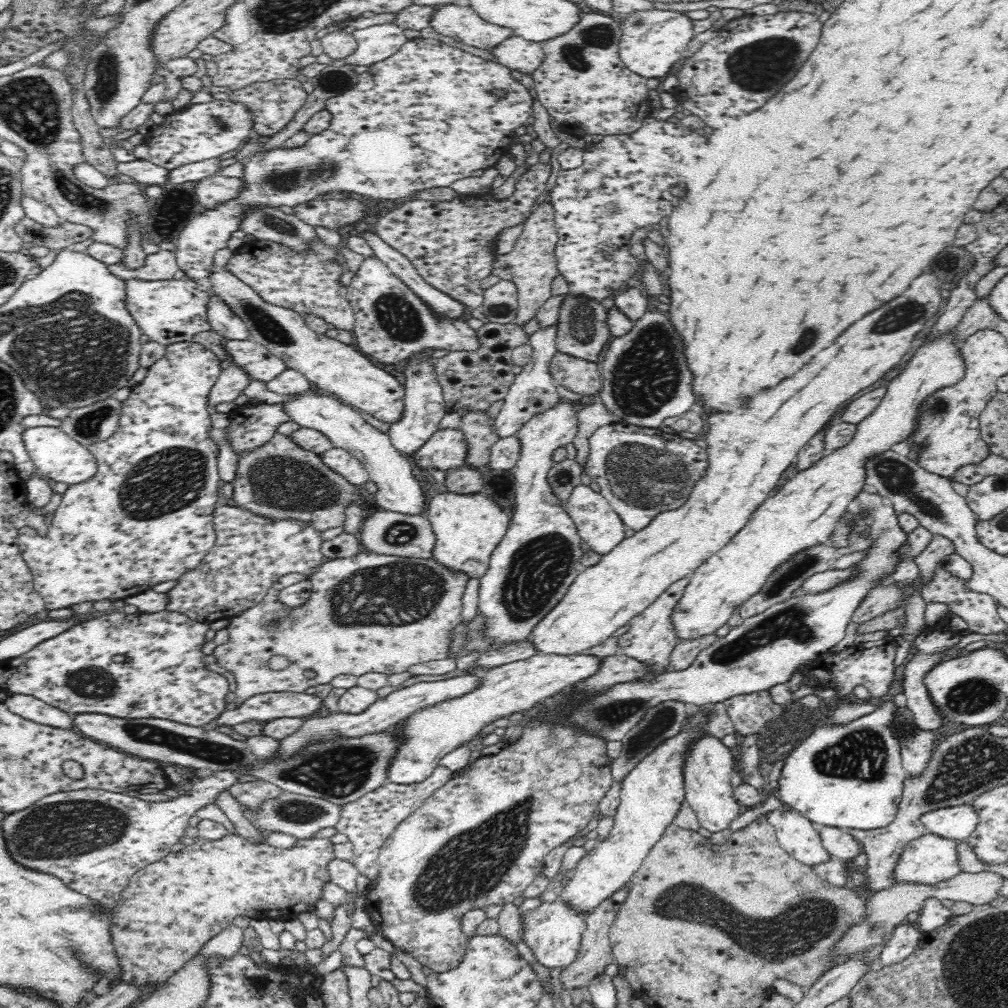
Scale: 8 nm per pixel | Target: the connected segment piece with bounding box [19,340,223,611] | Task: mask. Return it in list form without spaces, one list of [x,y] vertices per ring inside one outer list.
[[[177,342],[166,346],[164,358],[160,358],[150,366],[148,374],[142,382],[131,387],[130,398],[122,402],[122,416],[116,432],[108,439],[91,444],[88,449],[96,457],[97,472],[92,479],[78,485],[70,485],[62,496],[61,503],[55,508],[48,520],[48,532],[45,537],[33,534],[33,531],[24,527],[19,532],[19,549],[22,558],[27,562],[33,574],[33,583],[36,592],[45,602],[47,610],[68,608],[81,602],[98,602],[99,600],[120,600],[129,596],[140,594],[151,589],[152,586],[168,580],[177,580],[185,572],[199,566],[200,561],[212,550],[216,540],[212,512],[218,502],[218,487],[221,487],[219,471],[217,468],[218,445],[210,437],[212,411],[208,405],[208,394],[217,384],[222,374],[222,361],[218,356],[197,342]]]

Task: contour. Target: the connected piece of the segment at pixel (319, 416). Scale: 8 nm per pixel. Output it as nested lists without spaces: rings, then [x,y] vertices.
[[[317,388],[286,395],[288,400],[282,404],[290,421],[296,422],[301,427],[311,428],[317,434],[326,435],[329,445],[351,452],[362,462],[369,472],[369,480],[378,487],[375,498],[381,509],[402,514],[425,512],[426,498],[421,491],[420,482],[412,476],[411,459],[394,448],[387,433],[364,421],[356,408],[343,404],[332,395],[320,392]]]

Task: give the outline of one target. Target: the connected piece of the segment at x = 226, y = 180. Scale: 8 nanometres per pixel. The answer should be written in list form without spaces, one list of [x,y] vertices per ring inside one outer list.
[[[212,175],[202,179],[195,191],[202,205],[202,211],[215,209],[226,201],[235,199],[242,191],[245,191],[243,178]]]

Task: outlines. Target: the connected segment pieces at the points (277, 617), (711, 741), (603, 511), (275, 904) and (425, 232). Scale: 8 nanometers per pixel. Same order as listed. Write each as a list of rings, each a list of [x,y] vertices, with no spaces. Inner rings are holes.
[[[362,550],[353,557],[329,560],[312,574],[290,573],[281,576],[268,589],[260,604],[230,620],[227,642],[216,646],[212,655],[232,680],[233,694],[230,699],[236,707],[259,694],[308,692],[308,687],[313,689],[315,686],[328,684],[341,674],[357,677],[368,673],[388,676],[400,674],[412,665],[446,658],[452,641],[450,630],[463,620],[462,596],[468,580],[466,573],[450,571],[432,558],[379,555]],[[306,580],[312,585],[309,599],[296,610],[286,610],[276,597],[278,592],[286,586]],[[272,656],[284,656],[290,664],[282,670],[273,670],[268,665]]]
[[[704,735],[691,746],[685,758],[683,770],[685,800],[696,814],[700,827],[713,834],[728,830],[731,822],[744,811],[735,799],[734,787],[730,783],[730,776],[737,767],[734,755],[735,752],[726,747],[720,739],[712,735]]]
[[[582,484],[576,486],[562,507],[564,507],[564,511],[575,522],[581,540],[584,540],[594,552],[601,555],[608,554],[608,552],[625,539],[624,531],[626,528],[622,519],[620,519],[618,513],[612,508],[608,499],[599,492],[592,490],[590,486]]]
[[[227,835],[220,839],[204,839],[198,837],[195,839],[194,844],[186,846],[181,852],[172,852],[158,862],[149,864],[147,867],[141,868],[138,872],[132,875],[131,880],[128,882],[127,888],[122,892],[122,896],[117,905],[110,910],[110,937],[112,937],[112,945],[116,950],[118,956],[118,965],[120,965],[119,980],[128,985],[138,985],[140,989],[147,989],[150,985],[156,983],[164,983],[176,970],[180,970],[199,951],[203,948],[204,944],[216,936],[224,928],[232,925],[232,920],[236,916],[257,916],[260,919],[278,918],[282,921],[289,918],[296,918],[300,912],[314,909],[314,904],[318,902],[318,898],[322,897],[322,886],[331,882],[328,875],[326,864],[336,858],[334,855],[334,844],[330,839],[326,838],[310,838],[310,839],[297,839],[296,846],[288,849],[280,849],[269,846],[267,844],[257,843],[251,839],[243,838],[240,835]]]
[[[547,158],[528,166],[516,181],[514,193],[504,201],[486,196],[458,195],[448,202],[412,199],[382,215],[374,224],[375,233],[392,248],[401,252],[434,288],[473,309],[483,303],[481,281],[491,275],[496,260],[496,236],[510,226],[526,220],[534,200],[546,190],[551,168]]]

